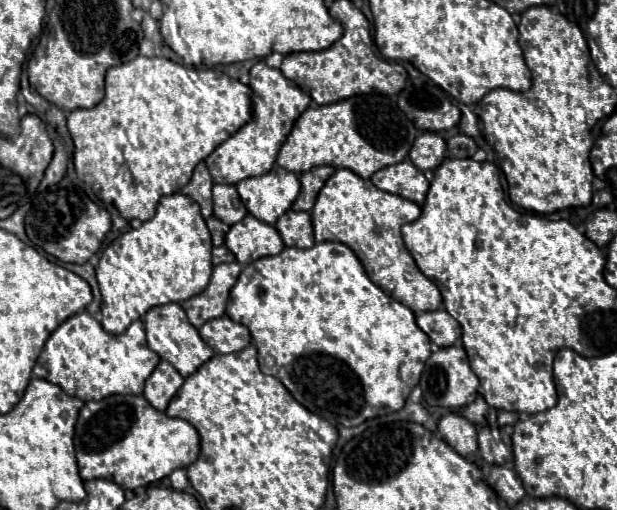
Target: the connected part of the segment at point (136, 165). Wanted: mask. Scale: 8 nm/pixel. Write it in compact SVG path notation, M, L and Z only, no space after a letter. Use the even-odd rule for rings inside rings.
M138 55L136 59L124 63L124 65L118 65L118 67L110 67L106 71L106 97L92 109L76 109L68 115L68 131L72 135L72 141L74 141L74 167L76 167L76 173L81 182L86 187L92 188L92 191L96 194L96 197L100 199L105 205L107 203L114 205L120 215L130 221L130 219L140 219L140 221L148 221L154 217L156 213L156 205L160 201L160 197L165 195L171 195L180 191L192 177L192 171L194 167L206 159L220 143L224 143L230 135L234 135L244 123L248 123L252 119L252 89L248 85L242 85L240 81L228 77L226 73L218 71L217 68L206 67L185 67L184 65L178 65L174 61L164 57L142 57Z

